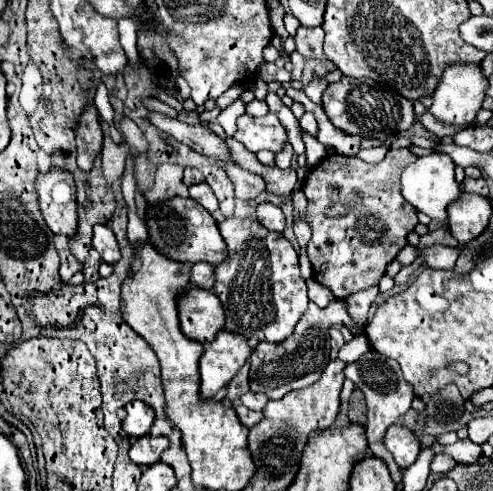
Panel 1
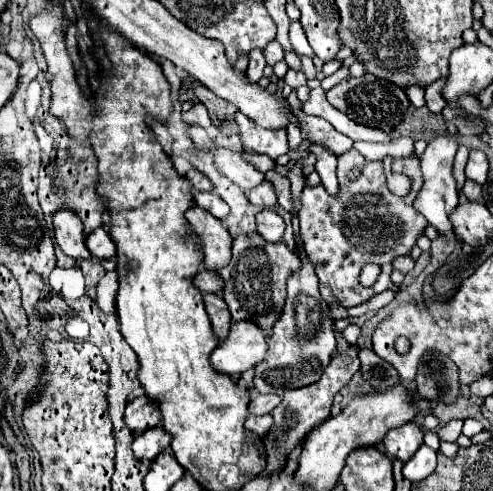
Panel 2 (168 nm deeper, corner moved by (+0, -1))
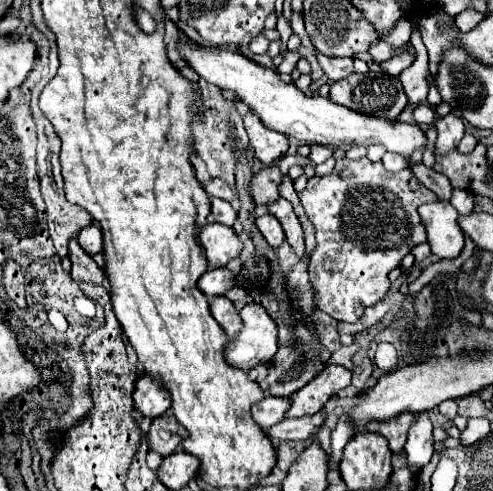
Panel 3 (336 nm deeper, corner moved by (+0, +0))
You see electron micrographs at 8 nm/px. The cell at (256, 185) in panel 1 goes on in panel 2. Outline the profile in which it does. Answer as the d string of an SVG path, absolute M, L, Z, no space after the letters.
M263 181L263 183L257 185L255 189L251 189L251 191L247 193L247 199L249 199L253 205L263 207L263 209L271 209L271 207L277 203L273 185L271 185L269 181Z

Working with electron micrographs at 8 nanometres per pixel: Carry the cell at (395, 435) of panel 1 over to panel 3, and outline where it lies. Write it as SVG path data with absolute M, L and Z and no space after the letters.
M403 412L403 414L395 416L395 420L367 424L367 430L383 434L387 438L387 442L389 442L389 448L393 452L401 452L403 446L405 446L405 440L407 440L407 430L413 424L413 418L415 418L415 414Z

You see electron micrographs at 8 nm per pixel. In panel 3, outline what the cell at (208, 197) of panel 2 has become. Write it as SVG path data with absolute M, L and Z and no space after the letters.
M211 198L211 222L233 226L235 220L237 220L237 210L229 202L221 198Z

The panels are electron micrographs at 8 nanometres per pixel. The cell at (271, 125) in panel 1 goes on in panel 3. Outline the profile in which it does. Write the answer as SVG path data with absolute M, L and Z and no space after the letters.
M253 112L245 116L245 130L249 134L249 146L255 150L255 158L261 160L265 166L275 164L287 154L287 136L271 132L265 124L261 124L261 120Z

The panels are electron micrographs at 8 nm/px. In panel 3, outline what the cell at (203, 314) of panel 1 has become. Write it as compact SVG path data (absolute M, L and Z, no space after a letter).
M215 296L211 300L211 314L229 338L233 338L243 328L243 322L241 322L241 316L239 316L235 304L225 296Z

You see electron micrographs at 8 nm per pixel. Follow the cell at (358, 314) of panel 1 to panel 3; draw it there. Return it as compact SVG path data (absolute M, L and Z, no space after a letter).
M327 366L311 384L303 386L299 392L293 396L293 404L287 412L287 418L301 418L305 414L315 414L319 412L325 402L335 396L339 390L351 384L351 372L343 366Z

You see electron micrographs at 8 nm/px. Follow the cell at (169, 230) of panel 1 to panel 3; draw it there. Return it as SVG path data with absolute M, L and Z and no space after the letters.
M217 222L203 226L199 240L205 248L205 256L207 256L211 268L225 266L229 260L237 258L243 250L243 244L237 238L235 230L229 226L217 224Z

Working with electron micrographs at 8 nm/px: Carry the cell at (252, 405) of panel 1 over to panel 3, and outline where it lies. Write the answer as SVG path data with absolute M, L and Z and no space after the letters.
M267 394L261 402L257 402L257 404L251 408L253 420L255 420L263 430L269 430L269 426L279 424L279 422L285 418L285 412L287 412L289 406L291 406L289 400L275 398L275 396Z

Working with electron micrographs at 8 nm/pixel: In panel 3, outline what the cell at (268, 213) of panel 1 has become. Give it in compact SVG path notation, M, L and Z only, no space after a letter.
M265 214L265 216L257 218L257 228L261 230L261 234L265 236L265 240L269 242L271 248L279 248L285 242L285 232L275 216Z

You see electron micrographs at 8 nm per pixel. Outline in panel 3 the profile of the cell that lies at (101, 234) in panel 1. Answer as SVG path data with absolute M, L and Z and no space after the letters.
M91 224L87 228L81 228L81 232L77 234L77 242L83 246L85 252L89 252L91 256L103 250L103 236L101 236L101 228L97 224Z

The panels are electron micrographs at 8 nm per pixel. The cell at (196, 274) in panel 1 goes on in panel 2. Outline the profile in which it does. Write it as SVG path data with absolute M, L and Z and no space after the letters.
M201 269L199 275L193 279L195 287L201 289L203 293L215 293L219 295L223 291L223 279L219 277L217 271L207 271L207 269Z

